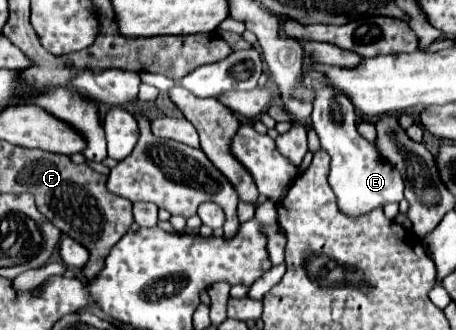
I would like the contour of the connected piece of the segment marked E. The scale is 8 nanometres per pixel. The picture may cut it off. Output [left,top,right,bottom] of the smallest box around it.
[303,58,403,218]

